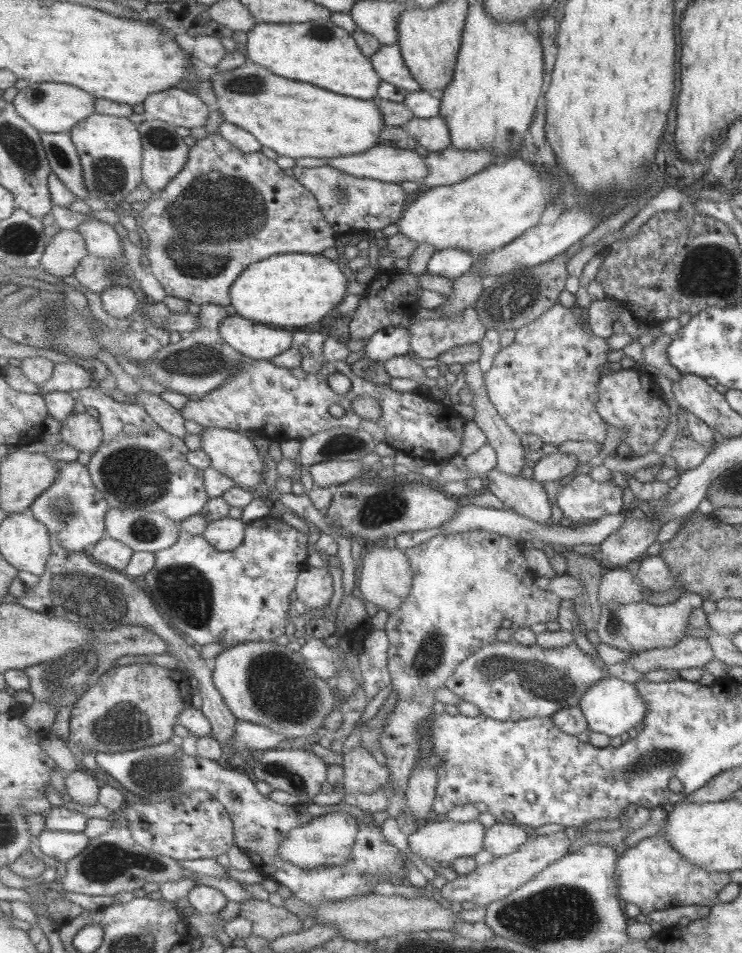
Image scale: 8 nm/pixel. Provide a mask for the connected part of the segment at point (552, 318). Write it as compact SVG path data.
M557 303L539 319L516 331L513 344L501 348L484 376L488 396L496 404L501 417L519 436L537 434L553 449L567 441L593 441L602 444L607 425L596 411L599 402L599 368L607 366L607 352L611 350L606 339L590 333L584 320L584 310L578 305L569 308Z

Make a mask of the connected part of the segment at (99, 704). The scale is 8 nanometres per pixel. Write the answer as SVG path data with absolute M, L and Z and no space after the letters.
M157 662L135 663L113 667L108 670L95 686L91 687L73 706L70 717L70 731L66 738L66 746L80 765L87 750L99 752L123 752L152 747L167 743L173 736L173 726L179 724L179 716L191 706L194 688L189 679L191 673L186 669L169 669L157 665Z

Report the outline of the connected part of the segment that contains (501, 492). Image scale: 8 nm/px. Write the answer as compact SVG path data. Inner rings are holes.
M497 466L487 472L484 479L487 481L485 489L497 495L507 509L551 525L551 500L540 482L534 478L506 475Z

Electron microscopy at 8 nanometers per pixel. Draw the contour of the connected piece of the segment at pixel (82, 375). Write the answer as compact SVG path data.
M72 360L57 364L53 378L41 388L44 394L54 391L71 393L90 388L93 379L94 376L91 376L91 372L87 372L83 366L80 366L79 362Z

